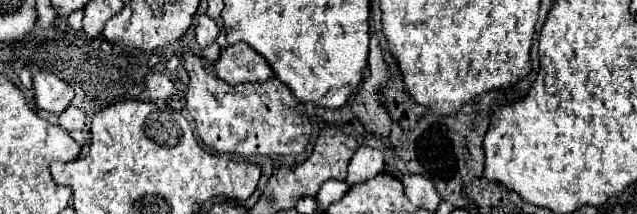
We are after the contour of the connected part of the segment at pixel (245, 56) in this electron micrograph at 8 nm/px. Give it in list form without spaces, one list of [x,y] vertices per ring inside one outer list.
[[[237,42],[227,48],[221,48],[219,58],[213,62],[217,78],[227,84],[241,82],[265,82],[273,76],[267,62],[251,46]]]

